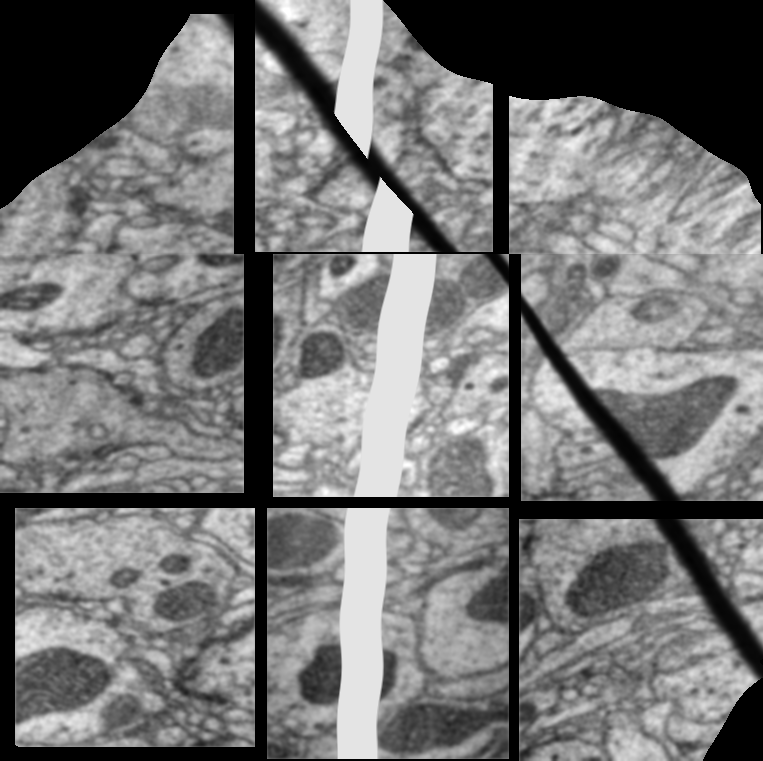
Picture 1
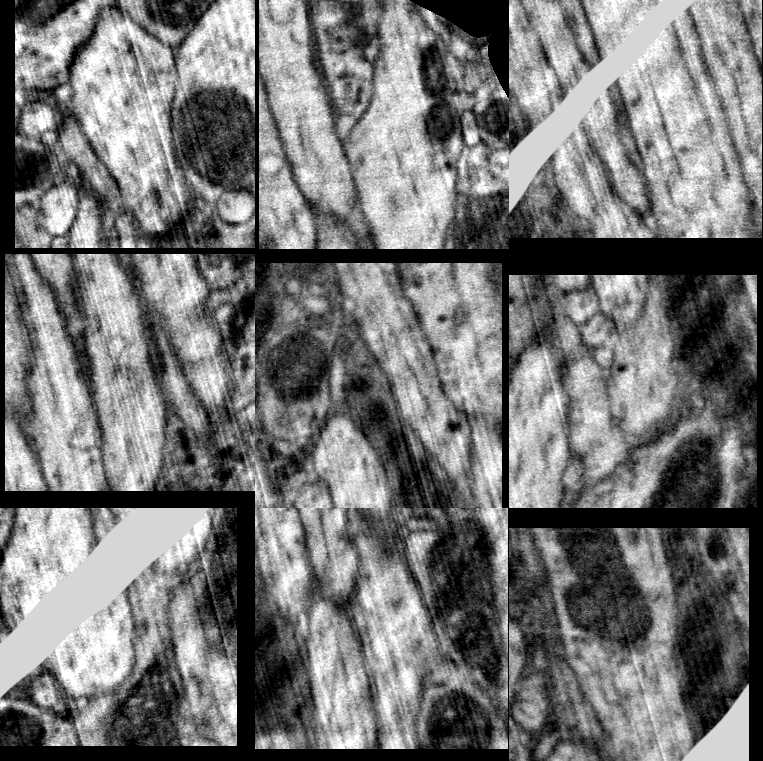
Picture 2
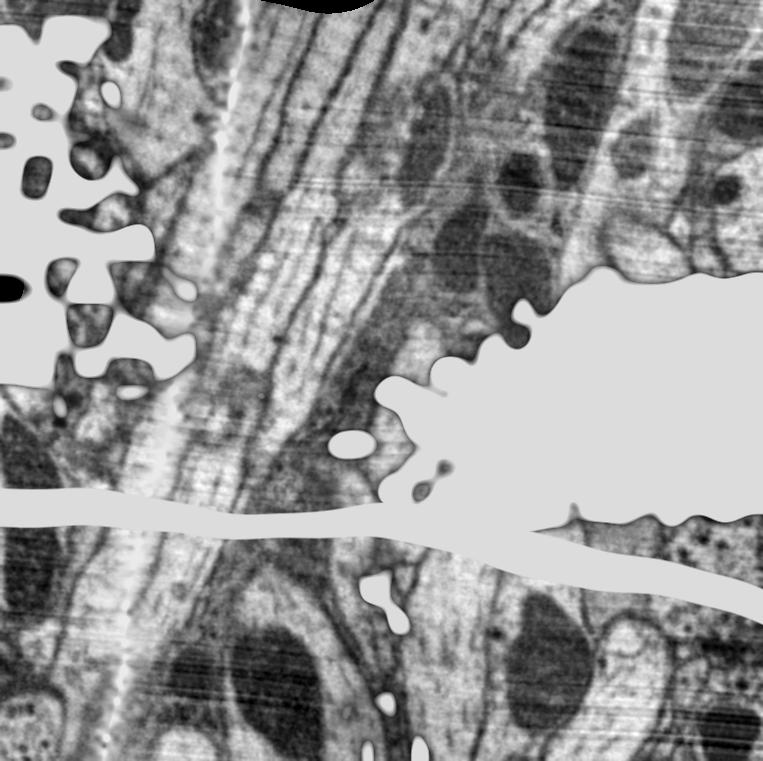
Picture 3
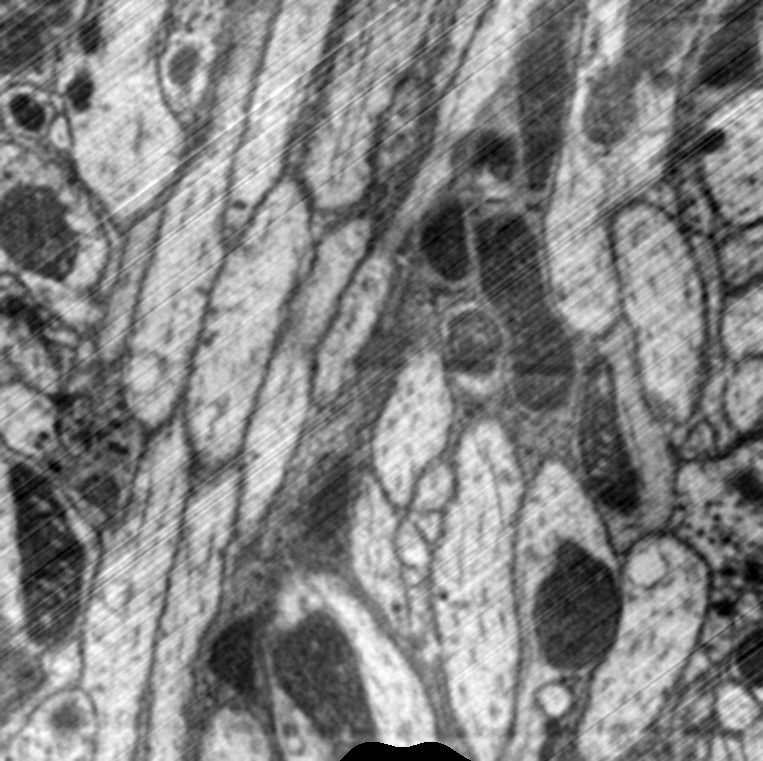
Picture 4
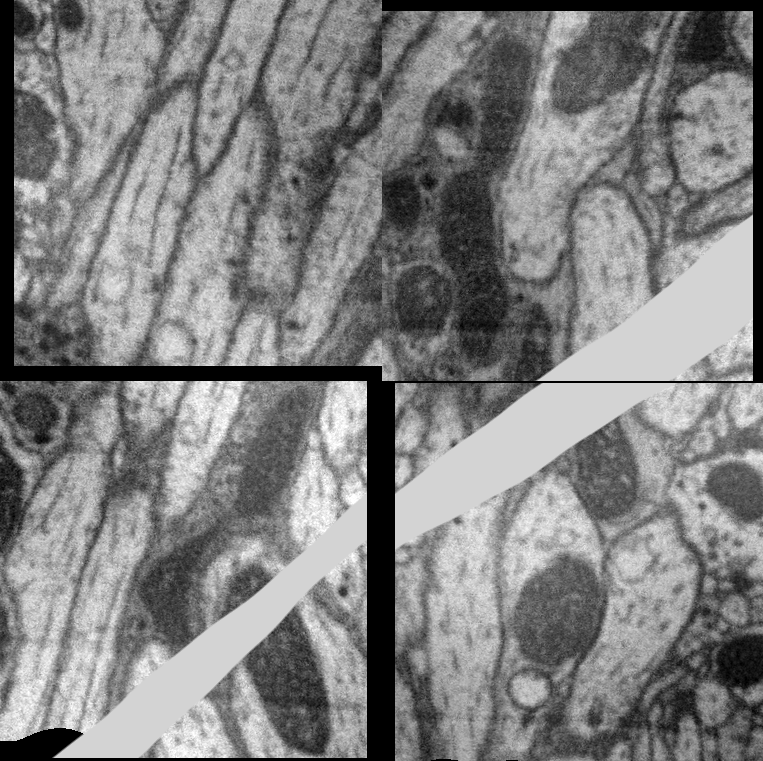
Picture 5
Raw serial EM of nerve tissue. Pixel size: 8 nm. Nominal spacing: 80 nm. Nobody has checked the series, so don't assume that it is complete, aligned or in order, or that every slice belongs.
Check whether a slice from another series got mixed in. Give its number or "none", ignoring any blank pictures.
1

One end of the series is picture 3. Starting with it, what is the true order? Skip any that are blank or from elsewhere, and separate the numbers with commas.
3, 4, 5, 2

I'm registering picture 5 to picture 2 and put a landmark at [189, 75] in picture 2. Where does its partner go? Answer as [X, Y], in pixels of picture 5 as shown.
[589, 566]

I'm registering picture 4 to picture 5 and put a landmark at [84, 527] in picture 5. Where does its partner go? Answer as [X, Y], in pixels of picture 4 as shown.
[153, 602]

